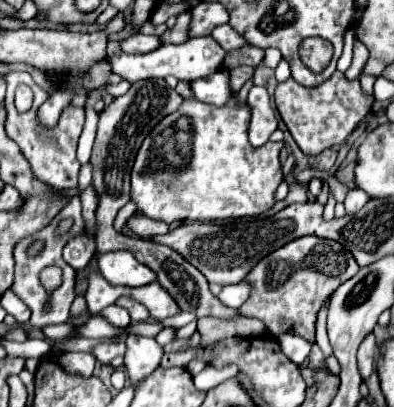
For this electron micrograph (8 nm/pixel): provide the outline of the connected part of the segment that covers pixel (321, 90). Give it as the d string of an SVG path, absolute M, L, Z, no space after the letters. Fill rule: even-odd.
M336 71L336 75L332 75L328 81L316 87L298 85L290 77L276 85L274 101L282 121L286 123L288 131L292 133L294 141L298 143L304 155L318 155L324 149L346 141L346 137L358 127L358 123L372 111L374 105L374 97L362 91L360 77L348 81L340 71Z

